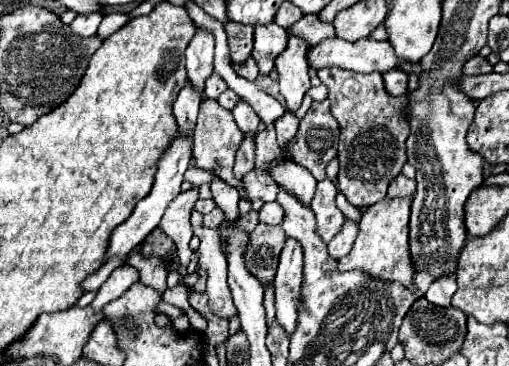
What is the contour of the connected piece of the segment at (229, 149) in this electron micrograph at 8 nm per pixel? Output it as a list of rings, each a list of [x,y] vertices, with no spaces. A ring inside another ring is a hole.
[[[204,99],[202,105],[200,105],[196,129],[194,129],[194,161],[196,161],[196,167],[204,169],[204,171],[214,171],[222,181],[226,181],[230,187],[238,189],[240,199],[246,197],[246,191],[244,191],[244,183],[234,177],[232,167],[234,167],[234,153],[236,153],[242,139],[244,139],[244,135],[238,129],[238,125],[234,123],[232,113],[228,109],[224,111],[214,99]]]

